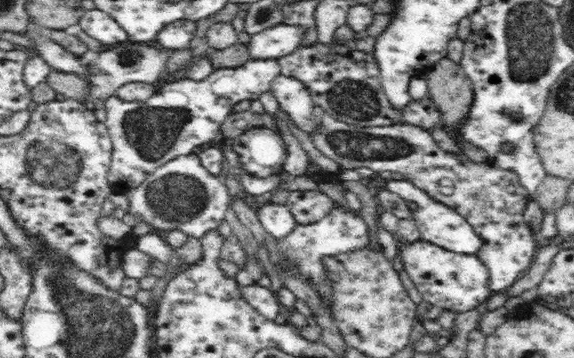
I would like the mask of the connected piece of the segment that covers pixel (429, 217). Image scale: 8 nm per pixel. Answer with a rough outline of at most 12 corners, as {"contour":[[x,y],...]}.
{"contour":[[390,179],[389,191],[415,202],[421,239],[477,255],[482,240],[455,209],[411,181]]}

